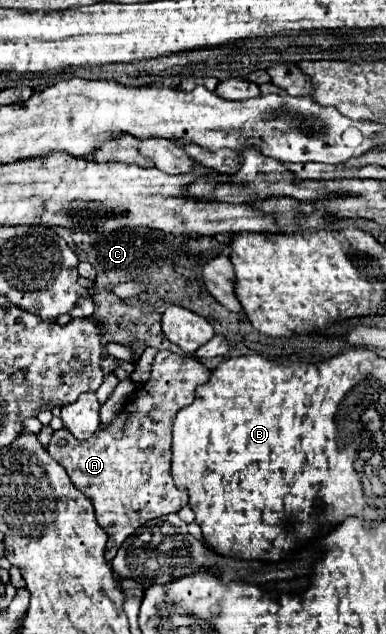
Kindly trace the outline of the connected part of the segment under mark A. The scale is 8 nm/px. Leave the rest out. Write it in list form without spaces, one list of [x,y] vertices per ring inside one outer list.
[[[158,352],[150,378],[108,426],[100,426],[88,440],[74,438],[66,428],[52,434],[48,454],[66,468],[70,480],[94,504],[96,520],[108,534],[106,560],[112,560],[122,542],[148,520],[178,512],[188,504],[188,494],[174,484],[170,472],[172,420],[182,406],[194,400],[198,384],[206,384],[210,370],[190,356]]]

